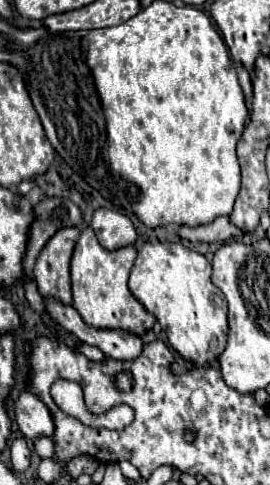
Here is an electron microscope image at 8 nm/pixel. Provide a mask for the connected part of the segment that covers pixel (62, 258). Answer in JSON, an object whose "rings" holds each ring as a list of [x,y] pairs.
{"rings":[[[76,227],[60,229],[42,249],[34,265],[34,279],[44,299],[54,297],[62,305],[72,305],[70,257],[78,239]]]}

